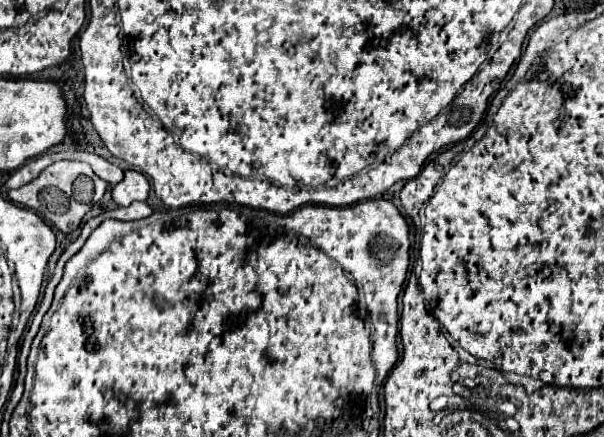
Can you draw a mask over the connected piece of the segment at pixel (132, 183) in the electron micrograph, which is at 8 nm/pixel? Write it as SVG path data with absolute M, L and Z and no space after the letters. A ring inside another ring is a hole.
M127 170L125 178L113 186L113 200L119 206L129 206L135 200L145 202L149 196L149 182L141 172L135 170Z

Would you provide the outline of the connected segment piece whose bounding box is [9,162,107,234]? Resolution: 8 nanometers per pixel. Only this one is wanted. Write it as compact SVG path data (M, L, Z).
M57 162L57 164L51 164L49 168L45 168L45 172L41 172L41 174L39 174L35 180L31 180L29 184L25 184L25 186L21 186L21 188L17 188L17 190L9 190L9 198L11 198L13 202L21 204L21 206L27 206L27 208L31 208L31 210L35 210L35 212L41 212L41 216L43 216L47 222L51 222L53 226L57 226L63 234L69 234L69 232L73 232L73 230L81 224L83 216L85 216L85 214L91 210L91 206L93 206L93 204L81 204L81 202L77 202L77 200L71 198L71 194L73 194L73 182L75 182L75 178L77 178L79 174L85 174L85 176L93 178L97 196L101 196L101 194L105 192L107 182L99 180L99 178L93 174L93 170L91 170L85 162Z

